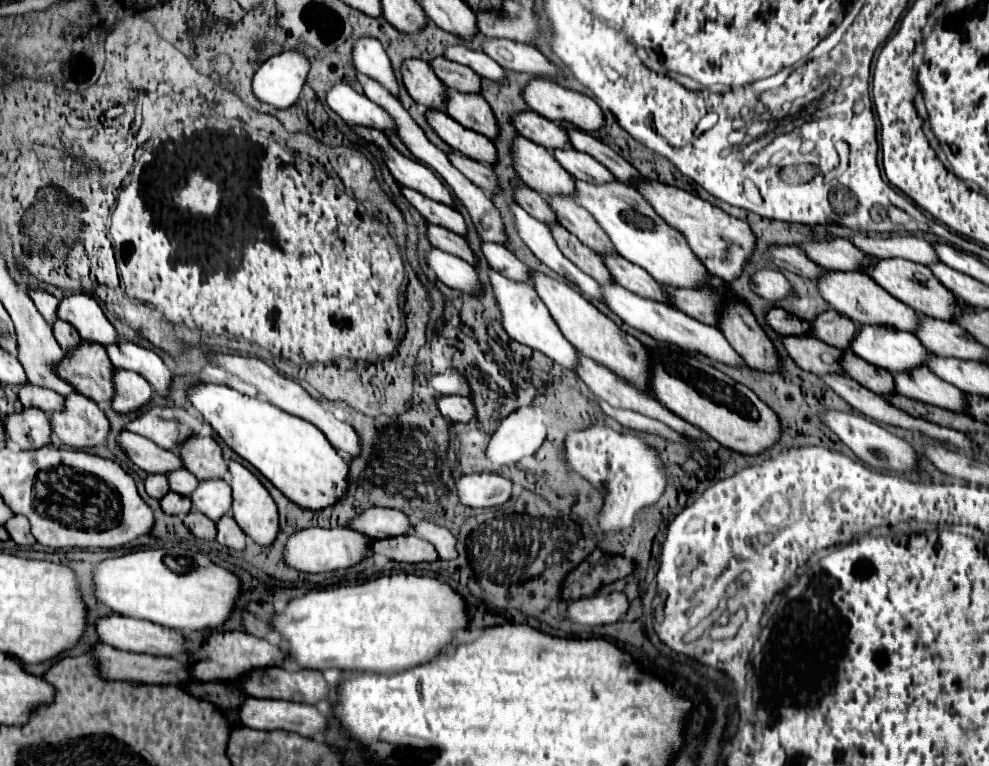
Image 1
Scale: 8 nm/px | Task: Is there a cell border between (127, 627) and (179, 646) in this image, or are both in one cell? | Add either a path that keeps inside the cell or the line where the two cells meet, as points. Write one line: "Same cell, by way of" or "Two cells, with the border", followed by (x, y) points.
Same cell, by way of (153, 640)

